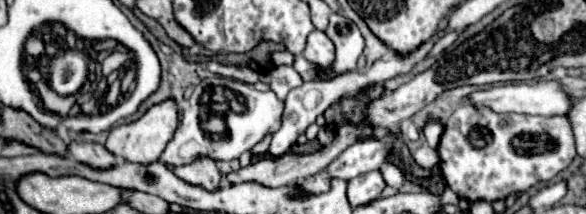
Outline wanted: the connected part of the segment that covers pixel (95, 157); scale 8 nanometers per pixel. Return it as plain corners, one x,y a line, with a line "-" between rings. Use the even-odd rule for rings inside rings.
72,141
68,145
68,157
98,169
106,169
116,163
116,157
104,145
88,143
88,141

